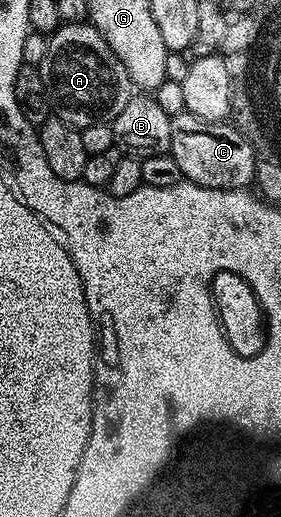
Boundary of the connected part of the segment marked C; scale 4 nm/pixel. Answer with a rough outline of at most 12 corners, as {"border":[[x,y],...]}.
{"border":[[187,111],[168,153],[204,188],[248,189],[259,157],[240,129]]}

